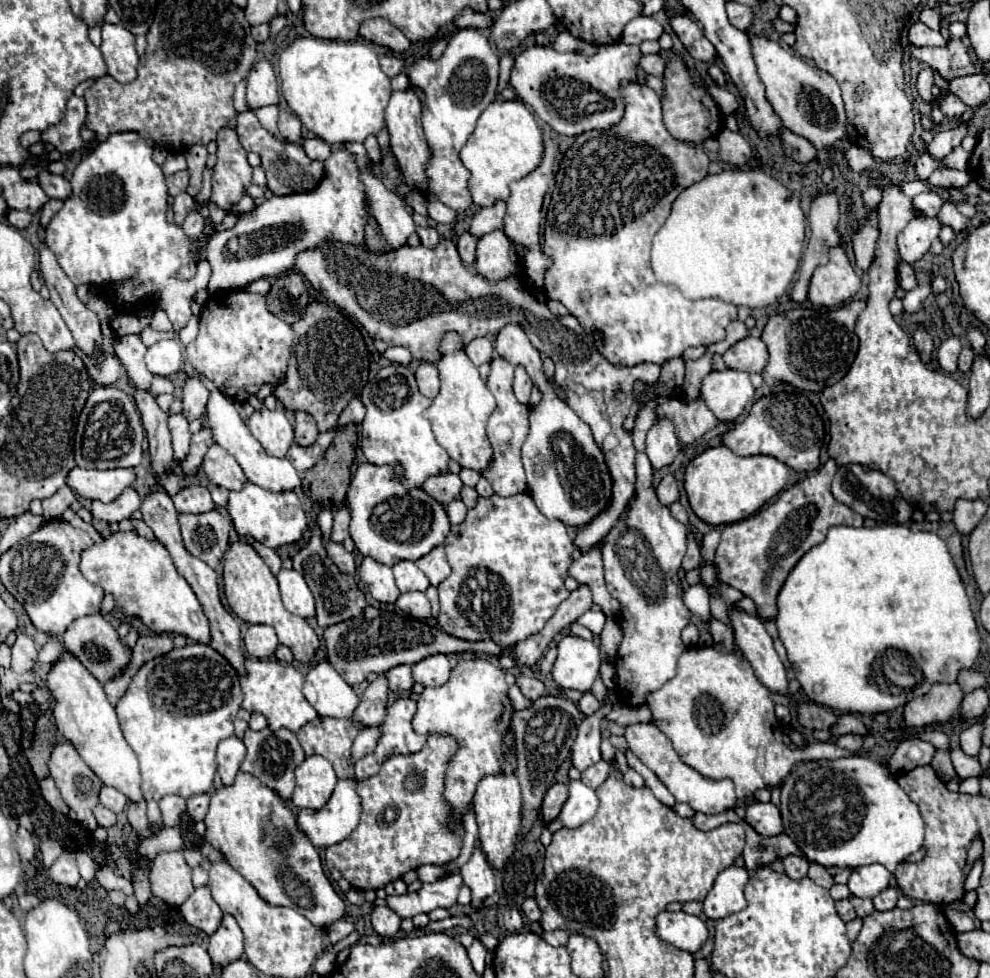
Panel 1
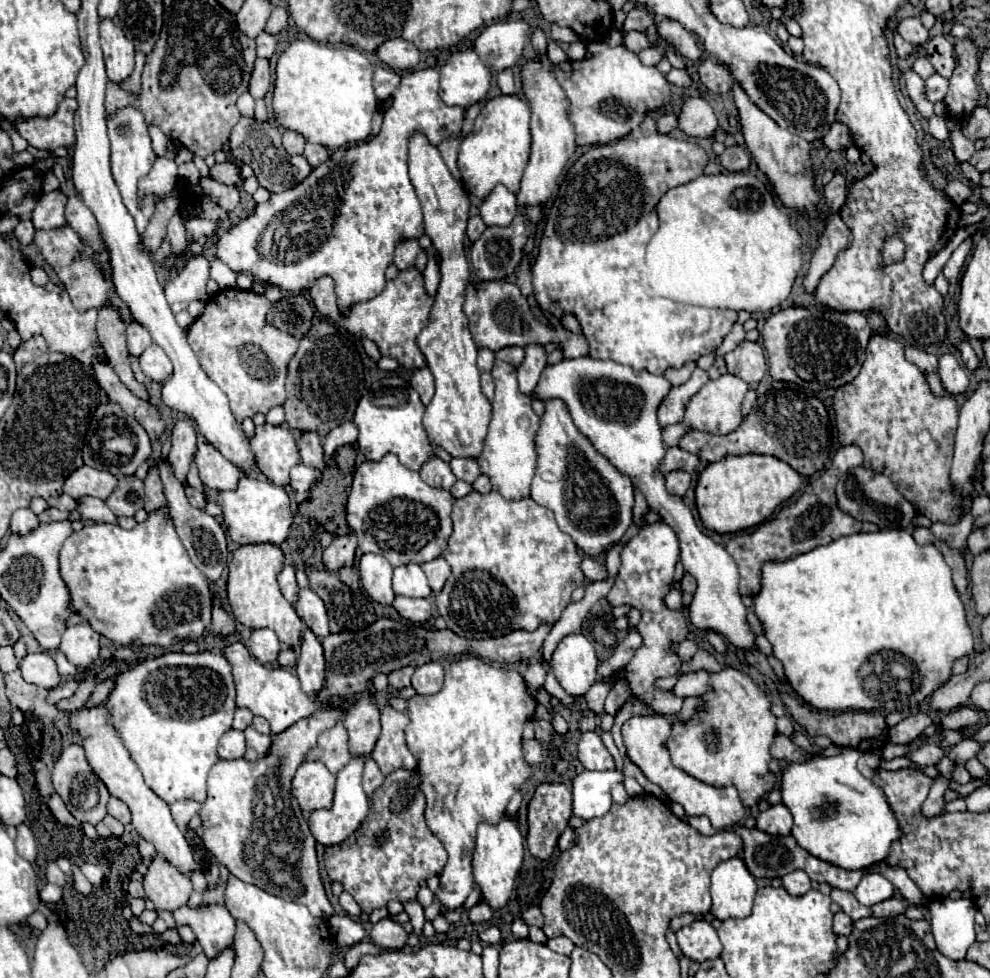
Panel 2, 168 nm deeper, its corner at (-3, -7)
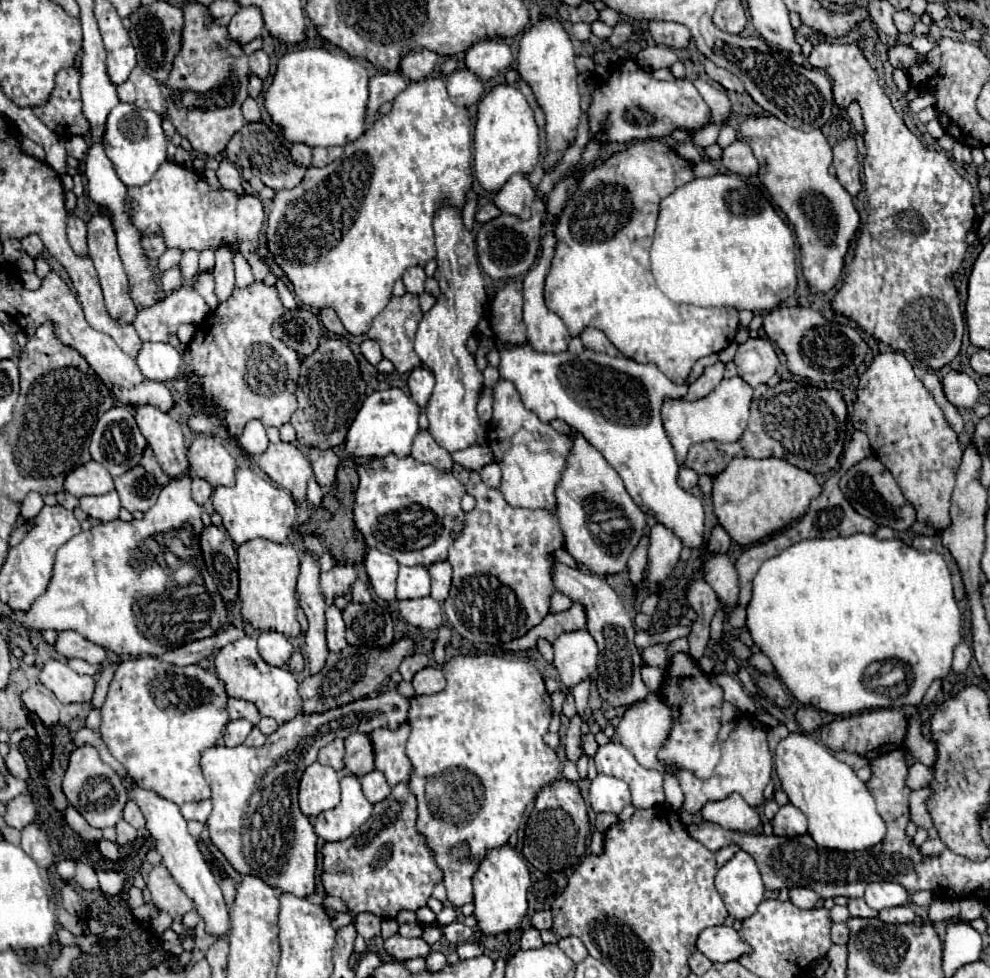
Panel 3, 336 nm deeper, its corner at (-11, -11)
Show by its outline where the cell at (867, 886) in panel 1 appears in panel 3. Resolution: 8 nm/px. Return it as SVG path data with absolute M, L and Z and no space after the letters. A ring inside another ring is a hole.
M875 882L867 886L865 902L873 910L883 910L883 908L907 904L909 892L901 884L895 884L895 882Z

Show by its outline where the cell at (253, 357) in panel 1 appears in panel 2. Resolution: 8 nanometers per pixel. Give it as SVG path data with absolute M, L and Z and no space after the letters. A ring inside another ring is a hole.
M223 288L207 300L201 316L187 330L187 340L199 358L205 374L229 396L231 412L241 422L257 412L267 414L285 402L287 364L297 352L299 342L289 334L265 322L271 302L263 294Z

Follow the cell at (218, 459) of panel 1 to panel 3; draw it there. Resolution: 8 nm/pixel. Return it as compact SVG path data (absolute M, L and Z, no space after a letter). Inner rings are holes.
M213 436L195 438L187 452L187 458L191 474L203 478L213 488L235 484L235 472L239 468L237 460Z

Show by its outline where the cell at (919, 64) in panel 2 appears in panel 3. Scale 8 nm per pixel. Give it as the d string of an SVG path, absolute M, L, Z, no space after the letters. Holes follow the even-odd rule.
M923 36L913 38L911 46L913 46L913 50L915 50L919 56L927 56L927 54L933 50L933 42L927 40L927 38L923 38Z

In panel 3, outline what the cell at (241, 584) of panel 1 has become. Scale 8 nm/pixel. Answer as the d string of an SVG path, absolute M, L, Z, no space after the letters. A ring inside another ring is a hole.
M249 540L237 550L239 556L239 602L241 616L253 628L275 630L287 638L301 636L295 610L295 586L299 576L299 556L291 544L275 544L269 540Z

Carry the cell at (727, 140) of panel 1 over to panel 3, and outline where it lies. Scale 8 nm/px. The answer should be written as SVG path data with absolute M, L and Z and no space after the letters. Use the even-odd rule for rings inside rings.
M737 140L723 150L721 162L727 170L731 170L735 174L741 174L741 176L757 174L757 168L759 168L749 144L743 142L743 140Z

